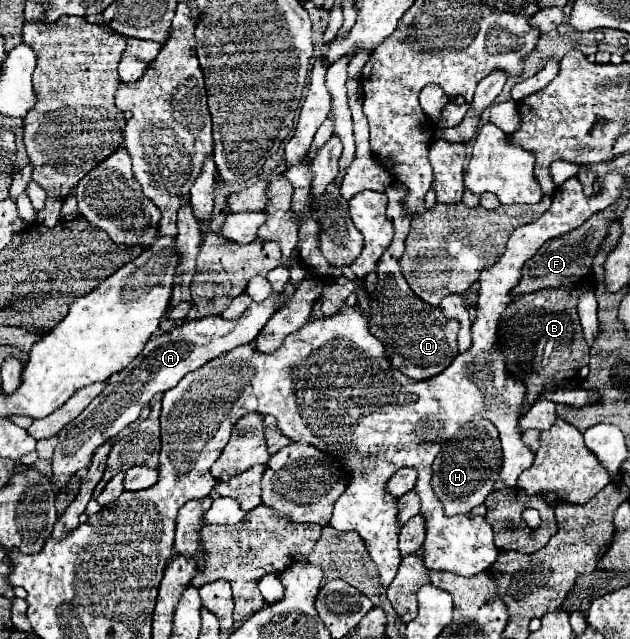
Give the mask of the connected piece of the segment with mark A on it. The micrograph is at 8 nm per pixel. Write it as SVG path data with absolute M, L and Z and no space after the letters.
M280 265L274 271L270 271L266 279L270 281L270 285L274 289L274 297L270 297L262 303L252 303L248 307L248 311L244 311L242 317L224 319L220 315L210 315L210 317L188 319L168 333L150 337L144 351L134 361L130 361L128 367L114 373L110 377L108 387L74 419L74 423L66 425L58 433L58 445L52 455L52 483L58 485L60 489L64 489L66 483L72 479L72 475L76 475L80 469L86 469L90 465L94 451L102 443L116 437L124 427L128 427L132 421L136 421L146 403L150 403L156 395L176 387L178 381L186 373L202 367L210 359L214 359L238 345L254 341L258 337L258 333L262 331L262 327L268 323L268 319L280 309L278 295L290 281L290 267Z

